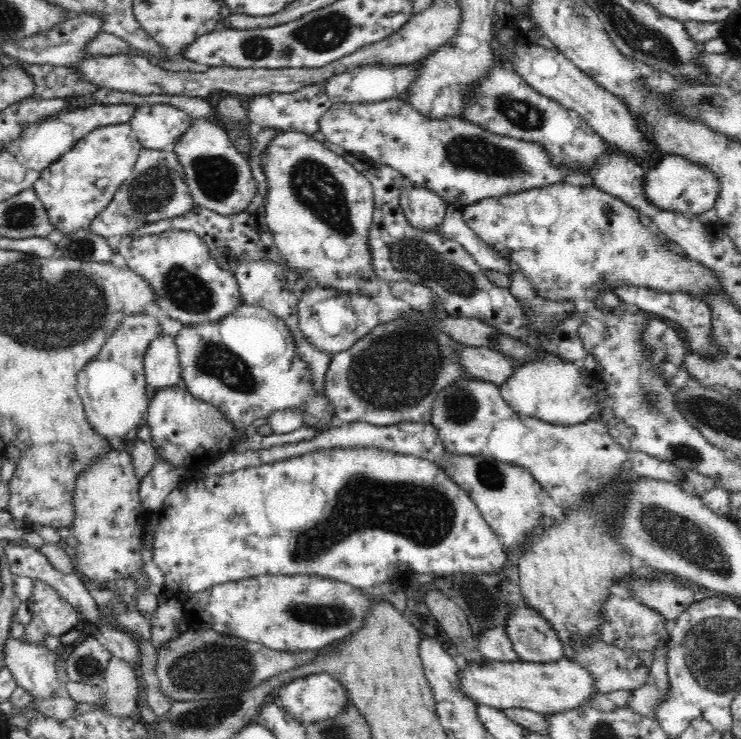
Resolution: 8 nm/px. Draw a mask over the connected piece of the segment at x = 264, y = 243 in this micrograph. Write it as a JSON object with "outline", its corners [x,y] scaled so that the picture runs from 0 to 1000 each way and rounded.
{"outline":[[[348,263],[343,265],[340,273],[329,283],[316,292],[298,292],[293,287],[273,281],[263,276],[254,283],[252,288],[240,292],[236,302],[231,302],[228,298],[216,298],[216,300],[208,300],[208,303],[200,303],[200,306],[192,306],[186,311],[181,311],[174,319],[178,322],[189,322],[197,317],[213,317],[228,311],[236,304],[239,310],[254,311],[263,314],[278,329],[282,338],[282,345],[294,356],[294,360],[300,365],[306,365],[312,371],[317,371],[321,365],[321,359],[314,359],[314,353],[327,355],[327,352],[368,352],[375,357],[382,359],[385,372],[387,376],[389,392],[394,394],[397,399],[404,401],[412,392],[412,382],[405,376],[405,367],[402,364],[391,364],[386,361],[381,345],[378,345],[378,337],[370,329],[370,321],[364,315],[363,307],[358,298],[358,267],[352,267]]]}

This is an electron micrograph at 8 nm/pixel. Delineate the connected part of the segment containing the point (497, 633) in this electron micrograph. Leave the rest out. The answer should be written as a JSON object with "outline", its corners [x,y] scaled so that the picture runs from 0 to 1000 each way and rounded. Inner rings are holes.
{"outline":[[[680,844],[663,847],[650,855],[644,869],[650,889],[676,896],[702,894],[702,889],[694,882],[691,867],[688,867],[682,848]]]}

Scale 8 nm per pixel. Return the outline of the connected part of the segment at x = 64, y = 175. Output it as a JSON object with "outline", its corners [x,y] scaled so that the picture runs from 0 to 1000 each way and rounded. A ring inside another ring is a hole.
{"outline":[[[174,165],[147,168],[111,183],[93,206],[67,222],[45,254],[59,275],[74,310],[99,318],[119,311],[124,298],[144,280],[162,252],[177,238],[192,200]]]}

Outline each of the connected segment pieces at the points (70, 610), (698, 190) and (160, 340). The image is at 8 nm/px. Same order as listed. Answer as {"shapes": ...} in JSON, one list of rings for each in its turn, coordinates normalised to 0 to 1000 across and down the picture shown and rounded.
{"shapes":[[[[45,783],[43,805],[36,812],[43,838],[34,847],[32,870],[59,871],[62,861],[82,862],[105,844],[104,825],[65,790]]],[[[915,208],[889,210],[881,223],[872,226],[869,246],[870,265],[885,280],[896,284],[922,287],[923,290],[945,291],[958,281],[964,281],[972,264],[973,254],[969,250],[968,238],[962,237],[958,227],[947,227]]],[[[224,451],[209,455],[194,480],[196,513],[212,529],[227,524],[251,526],[236,457]]]]}

